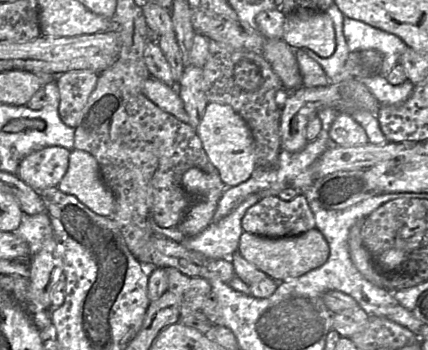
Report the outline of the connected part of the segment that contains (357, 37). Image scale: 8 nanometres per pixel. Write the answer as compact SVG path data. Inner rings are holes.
M345 16L343 32L350 52L375 50L382 55L381 76L386 77L399 62L407 45L398 36Z

